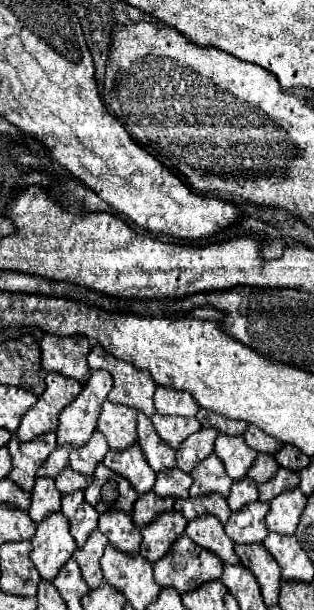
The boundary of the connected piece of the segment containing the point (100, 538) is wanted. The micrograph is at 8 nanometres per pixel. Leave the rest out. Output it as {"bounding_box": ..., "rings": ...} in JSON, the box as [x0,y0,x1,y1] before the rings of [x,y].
{"bounding_box":[72,530,106,588],"rings":[[[94,530],[86,544],[78,548],[72,558],[78,562],[82,576],[90,588],[98,588],[102,584],[102,570],[100,570],[100,558],[106,548],[106,536],[100,530]]]}

